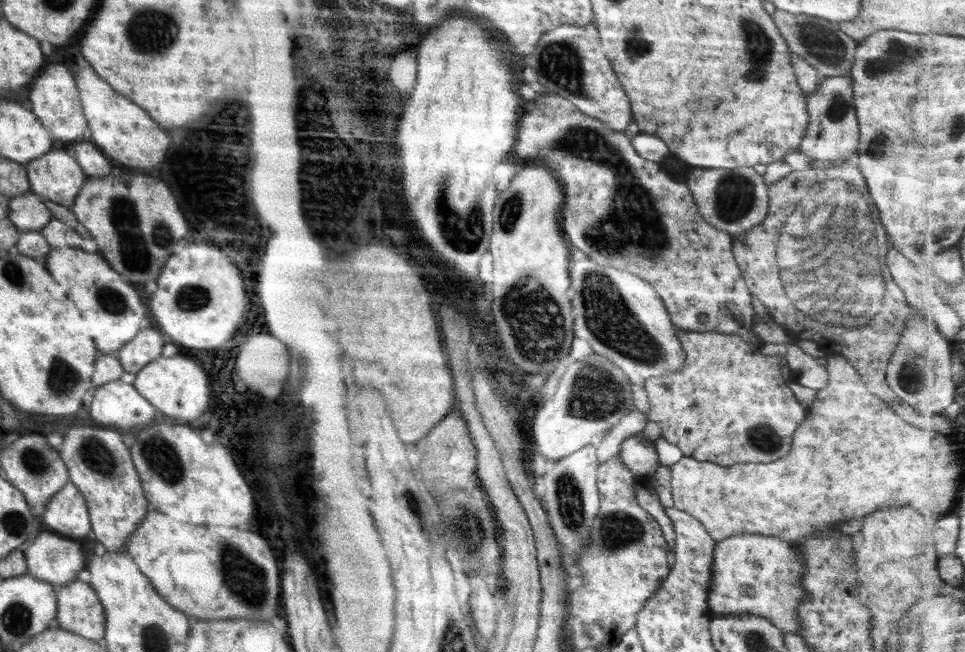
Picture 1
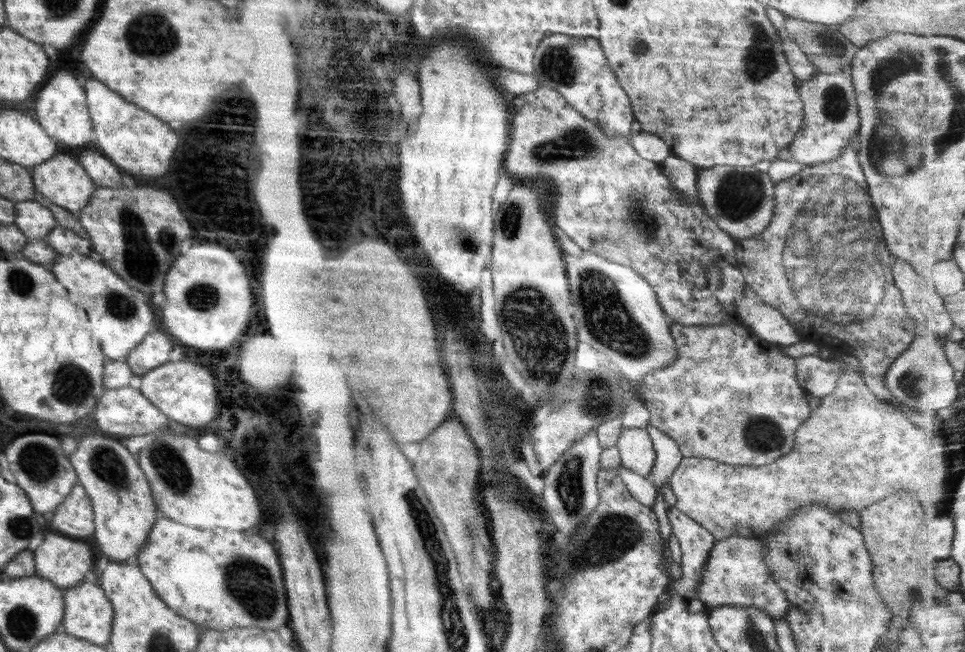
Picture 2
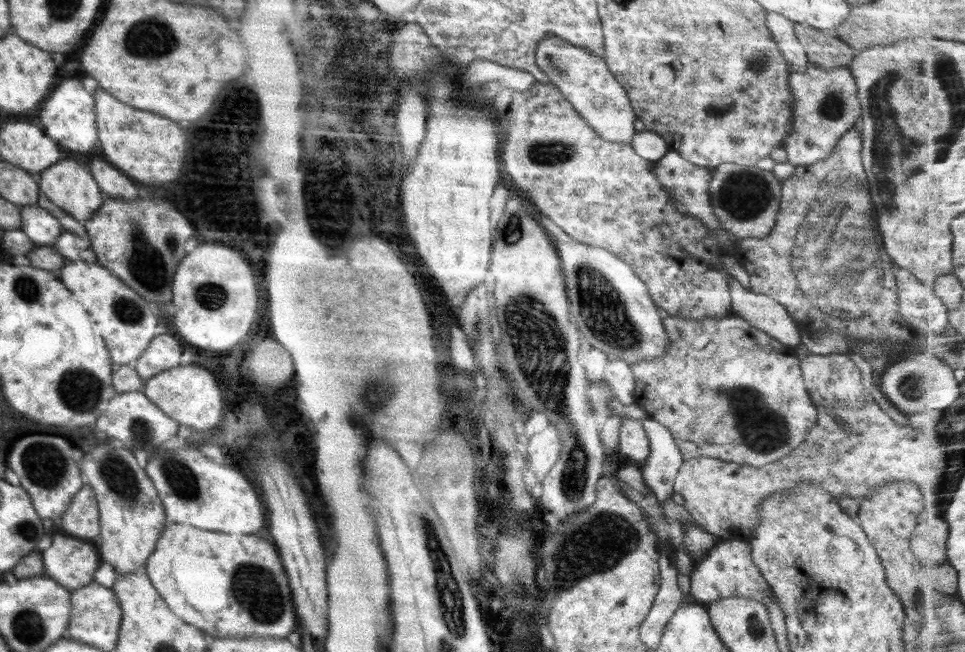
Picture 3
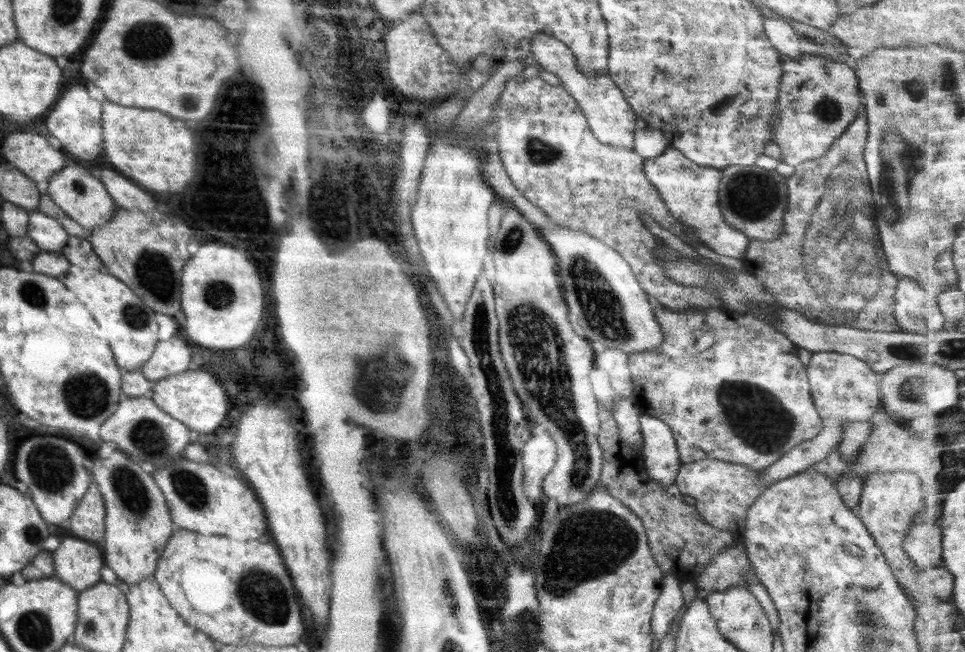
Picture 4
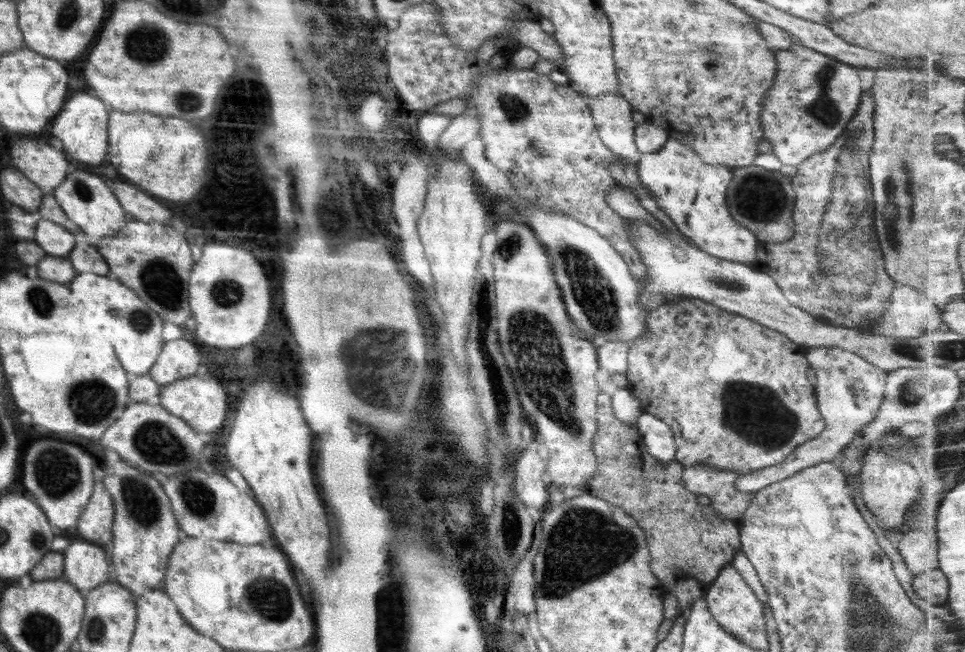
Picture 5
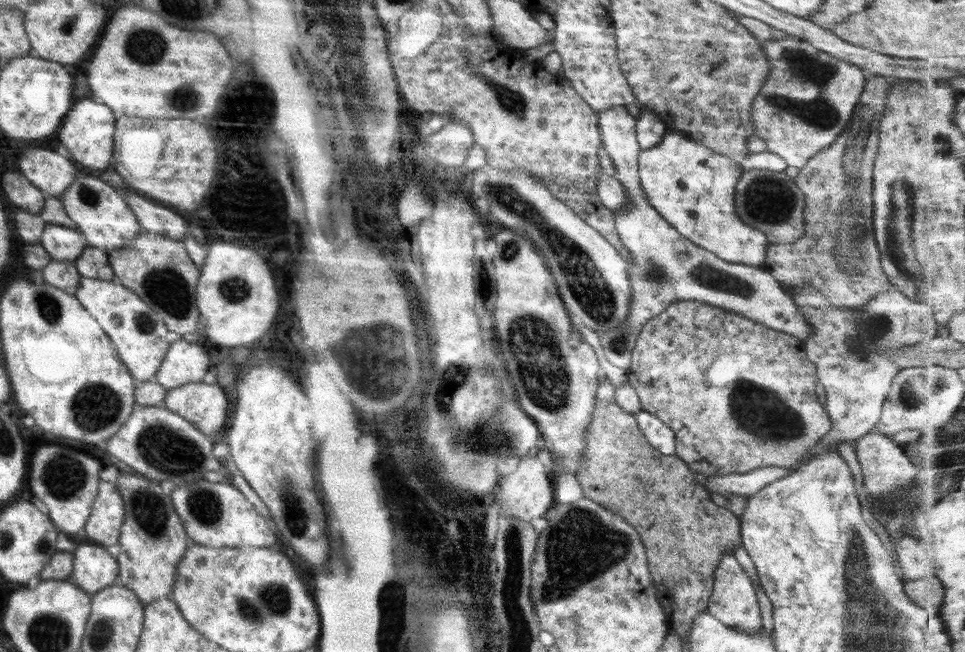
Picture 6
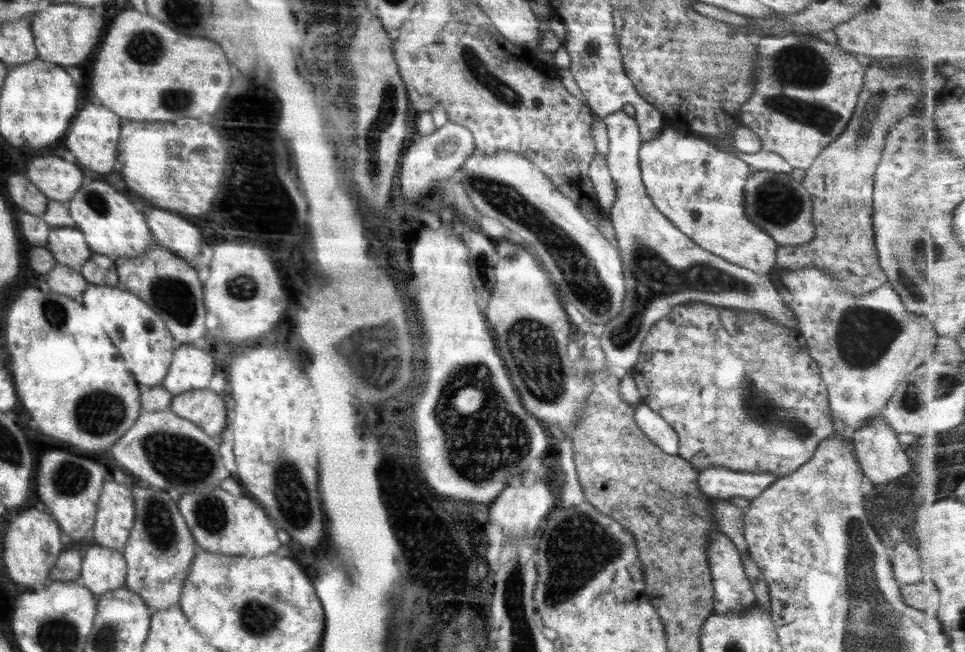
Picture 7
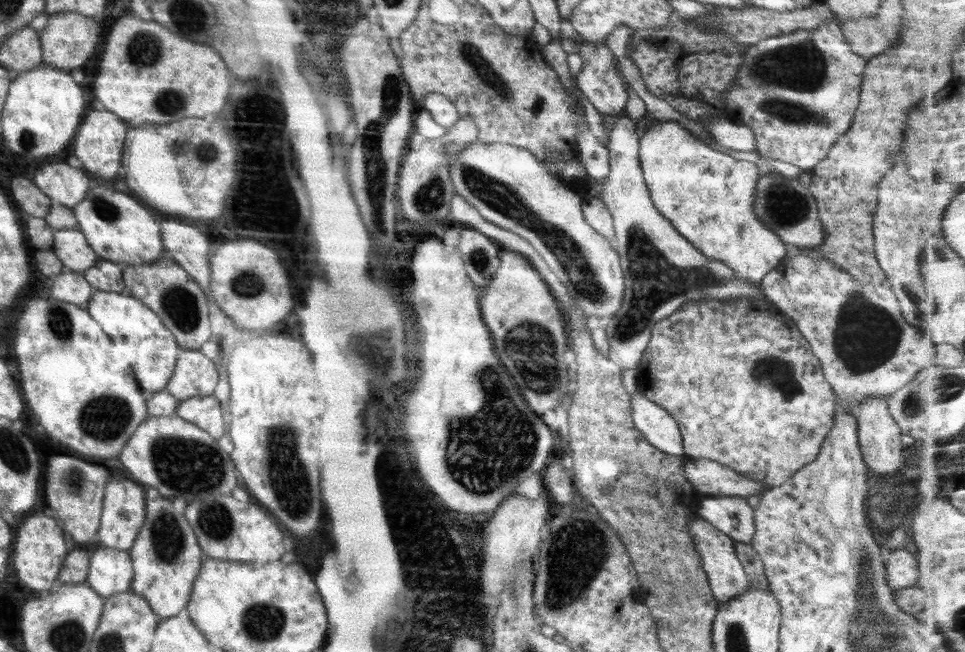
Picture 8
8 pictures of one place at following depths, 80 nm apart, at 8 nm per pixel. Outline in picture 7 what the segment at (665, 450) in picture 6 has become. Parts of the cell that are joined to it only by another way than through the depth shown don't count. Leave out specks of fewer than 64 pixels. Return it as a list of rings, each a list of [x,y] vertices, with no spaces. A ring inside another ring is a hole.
[[[643,402],[637,404],[635,421],[638,428],[665,453],[677,455],[679,451],[676,431],[658,413]]]

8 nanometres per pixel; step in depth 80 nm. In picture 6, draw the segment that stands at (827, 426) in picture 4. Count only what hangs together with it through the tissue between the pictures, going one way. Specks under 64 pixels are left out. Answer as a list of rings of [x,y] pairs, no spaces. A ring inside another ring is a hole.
[[[804,285],[796,291],[791,299],[809,322],[811,335],[805,340],[805,351],[817,368],[817,378],[826,390],[826,412],[832,426],[827,436],[815,444],[794,466],[757,468],[746,474],[724,473],[711,475],[705,482],[705,488],[712,493],[730,494],[749,498],[767,484],[788,476],[803,462],[814,456],[826,454],[838,448],[840,442],[854,442],[859,436],[869,433],[879,423],[885,398],[889,395],[893,380],[903,369],[883,352],[899,350],[923,340],[936,340],[943,329],[938,323],[937,307],[929,308],[927,304],[906,298],[898,288],[890,288],[877,294],[864,308],[842,310],[832,308],[829,300],[812,285]]]

